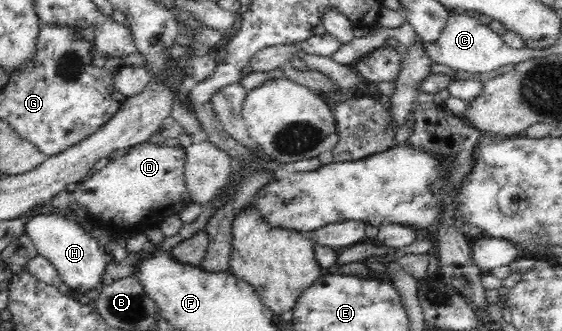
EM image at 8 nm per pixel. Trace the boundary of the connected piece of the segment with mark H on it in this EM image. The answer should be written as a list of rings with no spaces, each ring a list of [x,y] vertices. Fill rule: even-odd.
[[[44,212],[28,220],[24,234],[32,239],[38,255],[46,257],[54,265],[59,272],[61,282],[71,289],[82,288],[90,296],[101,290],[107,265],[105,252],[100,250],[96,240],[76,221],[66,218],[59,212],[50,212],[50,214]]]

